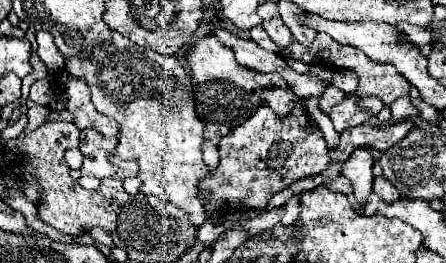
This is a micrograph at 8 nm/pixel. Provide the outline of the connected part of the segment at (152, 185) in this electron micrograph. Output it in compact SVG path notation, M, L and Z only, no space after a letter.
M112 31L110 43L98 43L90 57L68 59L68 73L76 75L78 79L84 79L84 83L92 91L92 103L96 111L114 117L120 125L120 143L116 147L116 155L124 161L136 161L140 167L140 179L142 187L140 191L144 195L156 195L158 199L176 203L184 211L192 215L192 223L202 225L208 215L202 207L202 203L196 197L198 183L208 175L208 167L202 161L202 143L204 143L204 123L200 123L196 111L194 111L194 91L192 91L192 79L186 73L184 67L174 67L174 59L168 59L168 55L158 53L154 49L146 49L132 39L120 35L118 31Z

